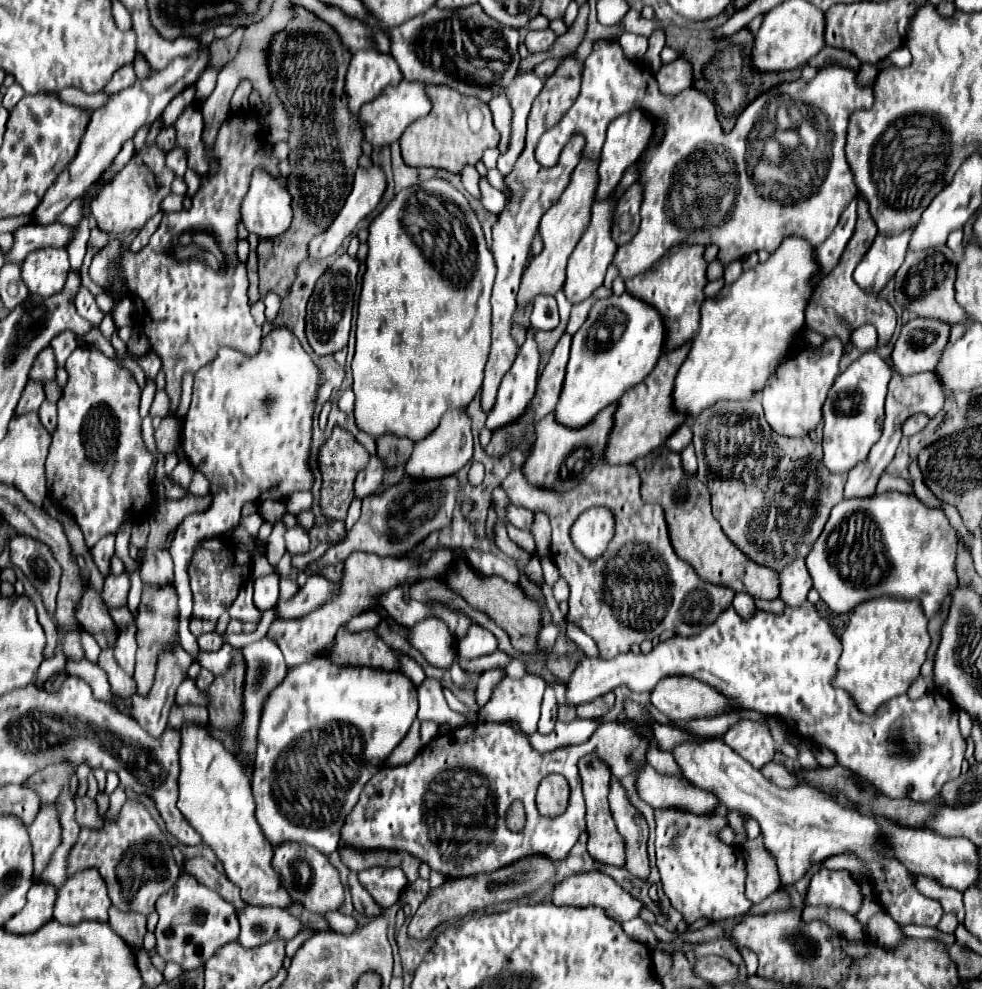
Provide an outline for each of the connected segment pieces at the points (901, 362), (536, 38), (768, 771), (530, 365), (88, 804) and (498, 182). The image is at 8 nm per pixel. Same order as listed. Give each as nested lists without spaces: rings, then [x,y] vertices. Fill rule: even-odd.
[[[913,318],[909,320],[903,328],[901,328],[901,336],[895,342],[895,348],[891,352],[891,360],[893,360],[893,368],[897,374],[901,376],[913,376],[919,372],[927,372],[933,370],[941,358],[941,352],[947,344],[949,338],[949,324],[945,322],[937,322],[931,318]]]
[[[525,34],[525,46],[529,52],[543,52],[555,42],[555,34]]]
[[[767,762],[767,766],[761,768],[761,774],[771,780],[773,784],[777,784],[779,788],[795,788],[795,780],[791,778],[791,774],[787,772],[785,766],[781,764],[775,764],[775,762]]]
[[[527,332],[525,344],[521,346],[511,370],[505,374],[499,386],[495,406],[491,408],[491,414],[487,414],[489,430],[505,426],[523,414],[535,392],[537,374],[539,374],[539,352],[533,334]]]
[[[75,798],[75,820],[81,828],[87,830],[99,830],[103,826],[103,820],[99,818],[99,810],[95,810],[95,800],[93,798]]]
[[[497,169],[488,170],[487,179],[493,187],[497,188],[505,195],[510,193],[503,182],[503,175]]]

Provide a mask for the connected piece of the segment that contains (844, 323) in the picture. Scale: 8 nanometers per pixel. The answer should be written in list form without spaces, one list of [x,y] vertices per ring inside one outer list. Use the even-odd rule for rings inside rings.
[[[857,196],[857,226],[855,226],[855,234],[847,242],[847,248],[841,254],[839,264],[831,270],[831,274],[827,274],[819,282],[819,286],[813,290],[813,294],[809,298],[809,304],[805,308],[805,318],[807,318],[807,328],[809,330],[815,330],[817,334],[821,334],[825,338],[839,336],[847,344],[849,342],[849,330],[865,326],[865,324],[871,324],[871,326],[877,328],[877,334],[879,334],[877,346],[885,346],[891,340],[893,330],[895,330],[895,310],[885,300],[879,300],[875,294],[863,292],[853,280],[853,270],[857,268],[859,260],[865,256],[865,252],[873,244],[875,236],[877,236],[877,226],[875,226],[875,220],[871,218],[867,200]]]

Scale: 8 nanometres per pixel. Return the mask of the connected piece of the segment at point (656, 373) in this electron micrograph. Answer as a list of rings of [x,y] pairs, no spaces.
[[[689,342],[671,350],[671,354],[663,354],[651,374],[627,390],[623,398],[617,404],[617,410],[613,414],[613,430],[609,434],[607,448],[603,452],[603,462],[607,464],[631,464],[637,458],[647,456],[651,450],[659,448],[665,444],[665,440],[685,422],[683,414],[677,414],[671,406],[671,390],[673,390],[673,380],[683,364],[685,356],[689,352]]]

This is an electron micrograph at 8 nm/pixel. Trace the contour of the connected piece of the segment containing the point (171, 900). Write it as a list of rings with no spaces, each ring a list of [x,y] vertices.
[[[181,872],[179,882],[157,902],[159,922],[155,928],[157,954],[165,962],[175,962],[183,970],[193,970],[211,958],[215,950],[239,936],[239,920],[235,908],[219,898],[217,892],[201,884],[193,874]]]

